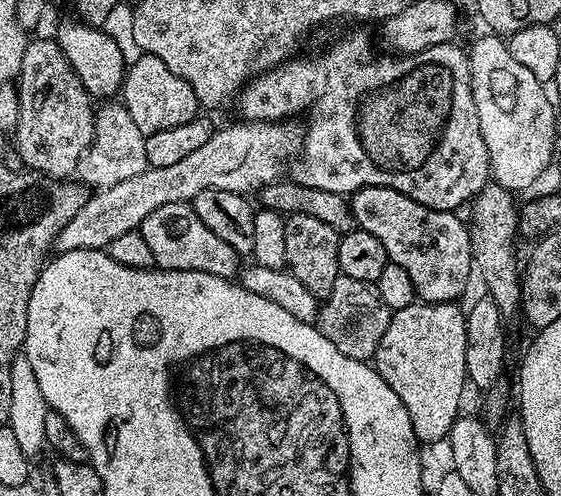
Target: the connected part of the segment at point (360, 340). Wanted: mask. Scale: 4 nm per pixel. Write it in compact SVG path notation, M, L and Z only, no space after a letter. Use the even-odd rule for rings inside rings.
M340 274L334 280L333 289L330 291L330 295L324 298L322 305L321 313L319 315L318 312L317 315L317 325L323 334L329 331L327 327L331 327L331 335L326 335L326 338L347 358L357 359L358 361L372 360L381 335L384 334L385 327L388 326L391 314L391 310L380 300L378 294L366 282L349 279L348 276Z

